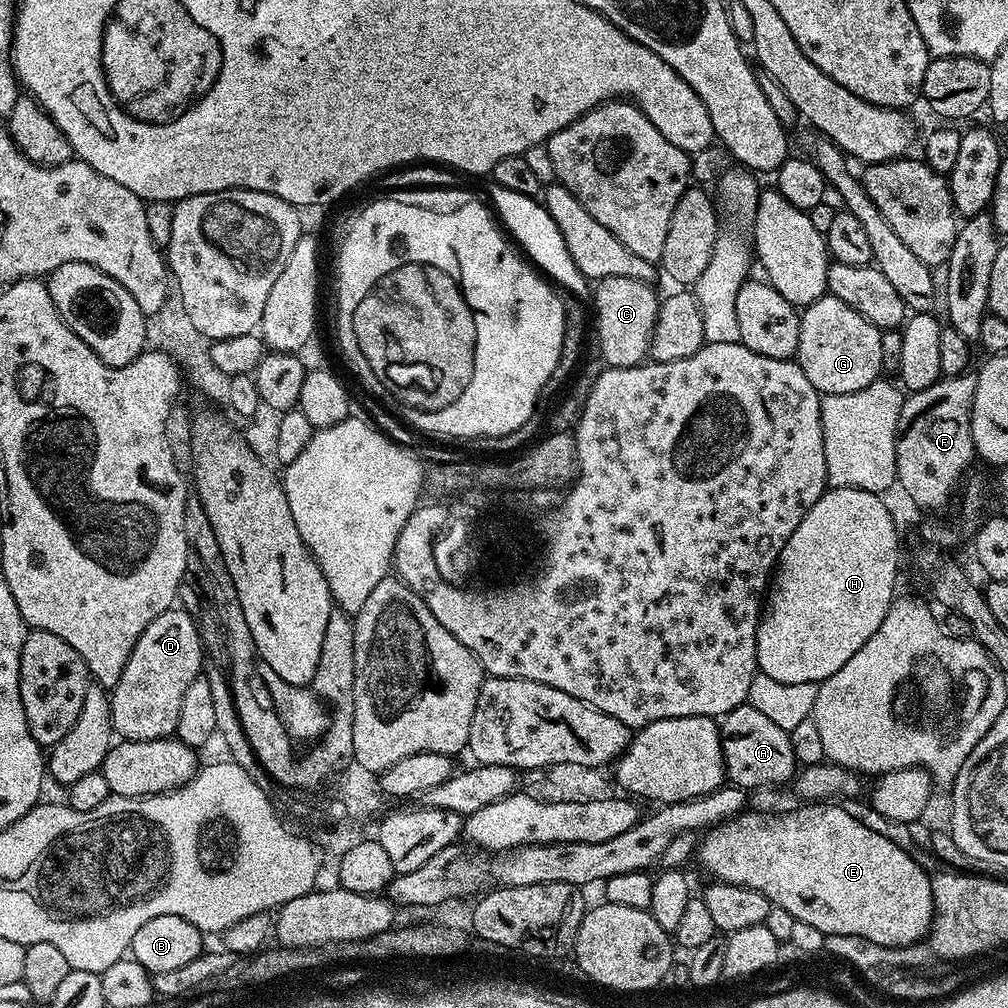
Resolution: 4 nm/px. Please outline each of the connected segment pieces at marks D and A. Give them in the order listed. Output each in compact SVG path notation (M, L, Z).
M173 606L142 630L122 678L110 690L112 730L120 740L167 740L175 733L182 697L205 663L200 632L192 619L193 613Z
M749 704L736 707L720 724L720 741L724 754L724 775L735 786L745 790L760 786L778 786L795 777L798 763L789 731Z

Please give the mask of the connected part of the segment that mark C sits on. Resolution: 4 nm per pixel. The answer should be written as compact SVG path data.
M606 278L597 280L590 297L590 308L596 311L596 340L600 343L600 356L609 368L632 368L635 364L645 363L652 347L652 331L656 325L656 315L660 309L660 300L652 289L651 283L634 278Z

